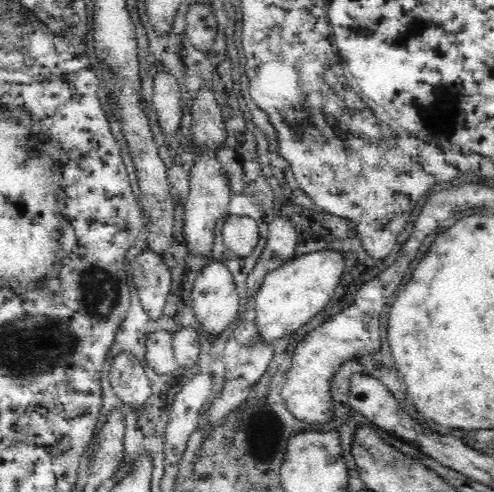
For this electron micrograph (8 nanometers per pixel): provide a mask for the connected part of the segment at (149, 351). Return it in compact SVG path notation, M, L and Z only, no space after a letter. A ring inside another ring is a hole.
M157 328L147 337L145 364L158 375L175 375L175 370L178 369L172 344L172 334L165 329Z

